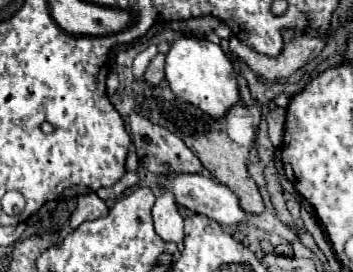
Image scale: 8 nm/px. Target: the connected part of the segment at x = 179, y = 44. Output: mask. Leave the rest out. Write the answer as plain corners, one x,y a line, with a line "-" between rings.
177,38
167,52
165,78
177,98
191,102
213,118
225,116
229,108
239,102
239,86
229,58
223,54
219,44
205,38

